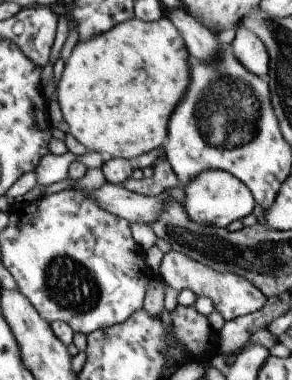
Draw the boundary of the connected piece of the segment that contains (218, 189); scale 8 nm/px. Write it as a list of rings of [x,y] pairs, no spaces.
[[[205,170],[198,176],[194,176],[188,184],[184,184],[184,200],[182,208],[194,224],[204,224],[204,226],[222,228],[232,220],[241,220],[248,216],[254,208],[253,196],[235,176],[229,172],[219,170]]]

